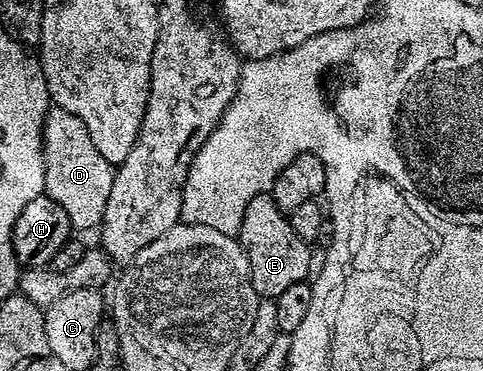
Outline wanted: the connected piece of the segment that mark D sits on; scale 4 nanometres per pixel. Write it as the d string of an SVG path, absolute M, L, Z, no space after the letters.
M53 105L47 108L46 117L42 122L42 144L42 153L45 159L45 194L49 195L50 199L56 201L68 213L70 224L75 230L97 228L102 221L108 193L111 192L114 180L113 166L97 152L96 145L92 144L92 139L88 136L82 119Z

